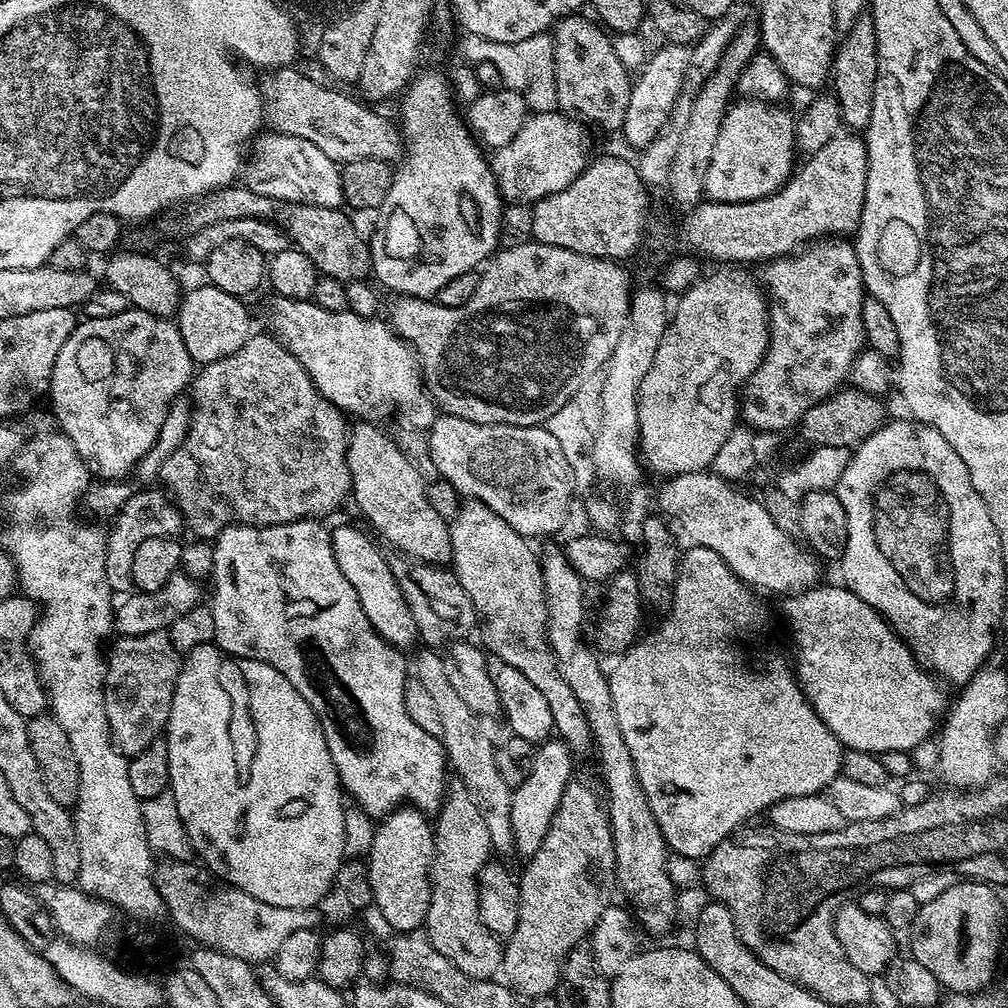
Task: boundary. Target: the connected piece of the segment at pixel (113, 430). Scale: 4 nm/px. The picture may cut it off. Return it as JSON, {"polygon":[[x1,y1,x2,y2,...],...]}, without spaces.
{"polygon":[[130,307,124,313,115,314,110,318,84,318,77,323,76,328,66,338,58,358,54,362,52,371,52,386,50,397,52,396,52,412,56,415,59,431,63,432,70,442,74,442,74,450,78,450,80,457,84,459,94,469,101,481,122,480,133,471,134,466,154,446,158,438,158,430,162,430,162,418,166,414,169,404,181,395,189,387,190,381,194,376,194,365,190,354,186,350,186,342,182,342,182,334,176,329,175,323,171,319,163,316,155,316,149,312,143,312,141,308]]}

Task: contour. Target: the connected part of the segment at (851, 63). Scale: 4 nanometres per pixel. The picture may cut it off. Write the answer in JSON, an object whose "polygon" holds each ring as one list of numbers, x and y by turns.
{"polygon":[[862,14,839,37,834,49,830,88,836,97,843,127,848,130,867,129,874,102,874,82,878,78,878,38,871,15]]}

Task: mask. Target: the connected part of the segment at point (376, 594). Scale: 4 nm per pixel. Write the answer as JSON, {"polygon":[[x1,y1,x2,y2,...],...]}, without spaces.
{"polygon":[[340,524,336,529,333,527,330,543,334,562,338,562,338,570,350,582,350,586,354,586,354,594,358,594,358,602,362,602,362,610,366,610,366,618,370,618,376,633,386,643,408,650,418,640,414,614,410,614,410,606,406,606,406,598,402,598,398,582,394,582,394,574,390,574,389,557,380,553,381,545,365,532,352,524]]}

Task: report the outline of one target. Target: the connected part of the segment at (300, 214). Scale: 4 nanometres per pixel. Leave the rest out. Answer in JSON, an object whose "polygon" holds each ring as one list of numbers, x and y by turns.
{"polygon":[[287,204,278,215,279,223,288,234,289,241,314,266,321,276,329,276,335,280,365,279,372,271,372,250,367,239,356,233,352,220,347,216,347,211,340,208,327,208,326,206,314,206,313,204]]}

